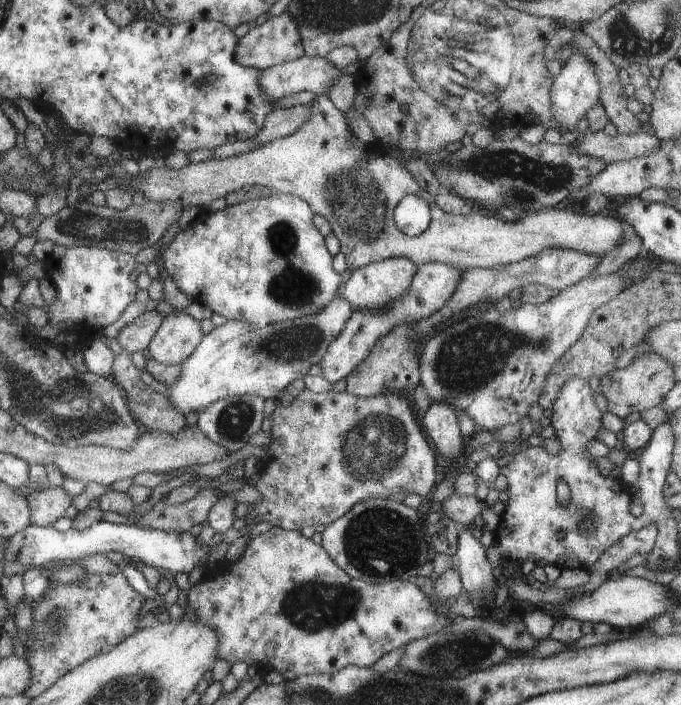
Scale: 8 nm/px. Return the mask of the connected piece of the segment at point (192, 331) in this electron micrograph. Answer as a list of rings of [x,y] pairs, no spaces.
[[[184,311],[170,312],[148,342],[148,356],[155,362],[174,365],[184,361],[203,340],[199,321]]]

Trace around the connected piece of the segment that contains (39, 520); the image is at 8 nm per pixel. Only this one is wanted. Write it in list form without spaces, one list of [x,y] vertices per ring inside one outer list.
[[[63,487],[35,488],[24,496],[31,511],[31,524],[38,527],[49,527],[52,522],[63,517],[67,507],[71,505],[71,495]]]

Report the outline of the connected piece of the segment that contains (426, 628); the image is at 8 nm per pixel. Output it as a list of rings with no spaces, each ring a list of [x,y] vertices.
[[[275,526],[251,537],[239,560],[224,564],[209,576],[205,574],[202,580],[190,586],[186,596],[197,621],[216,631],[220,639],[216,646],[218,659],[232,664],[243,661],[247,665],[267,666],[278,672],[283,680],[301,675],[335,673],[345,665],[370,667],[385,653],[435,633],[485,633],[509,653],[527,653],[540,641],[529,634],[523,617],[510,609],[502,623],[484,619],[479,613],[466,618],[445,613],[444,609],[438,611],[415,583],[396,579],[382,585],[369,585],[361,579],[354,579],[337,566],[320,544],[303,537],[300,531]]]

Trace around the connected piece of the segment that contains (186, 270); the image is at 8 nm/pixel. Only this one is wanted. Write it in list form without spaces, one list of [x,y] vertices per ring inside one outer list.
[[[275,193],[242,201],[234,205],[227,205],[222,210],[209,213],[205,220],[194,220],[191,224],[187,224],[184,229],[171,240],[171,242],[161,252],[160,257],[163,260],[163,268],[165,272],[172,278],[178,288],[188,297],[197,303],[207,306],[212,313],[224,316],[226,320],[247,321],[248,323],[262,323],[263,321],[295,321],[298,318],[313,318],[313,314],[325,310],[325,306],[329,306],[329,301],[335,297],[337,292],[337,284],[339,284],[339,274],[335,270],[331,270],[331,256],[327,252],[324,245],[324,236],[316,229],[312,218],[315,215],[308,203],[303,199],[293,195],[284,195],[283,193]]]

